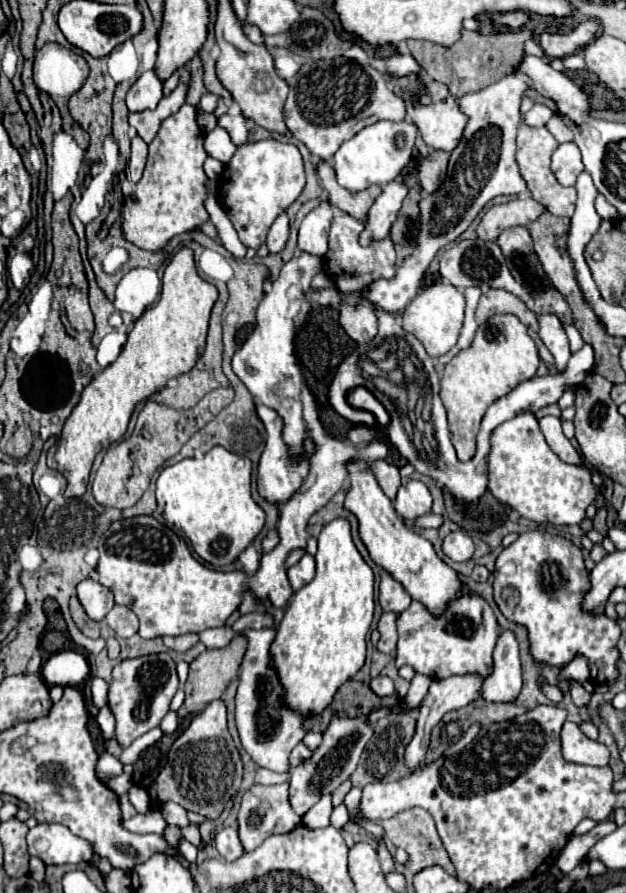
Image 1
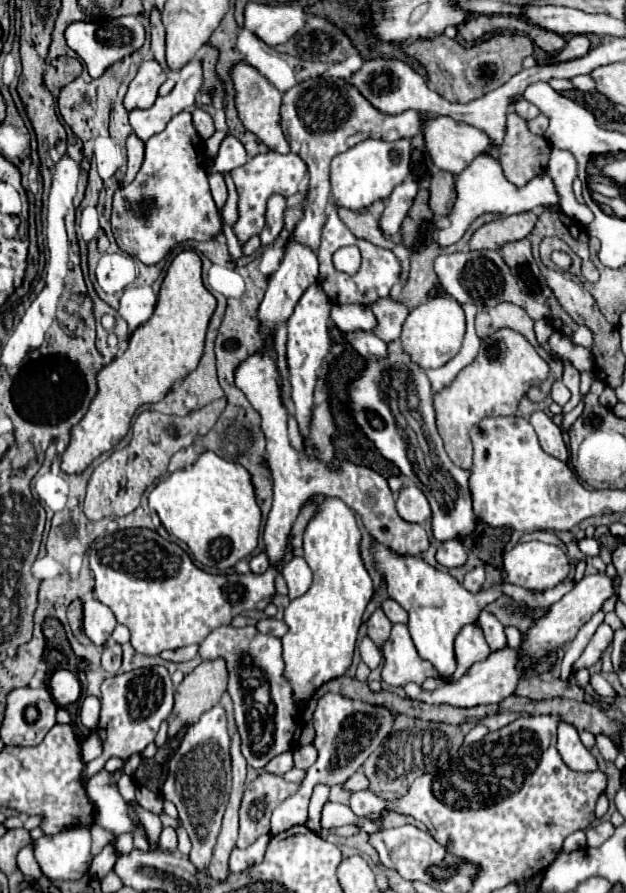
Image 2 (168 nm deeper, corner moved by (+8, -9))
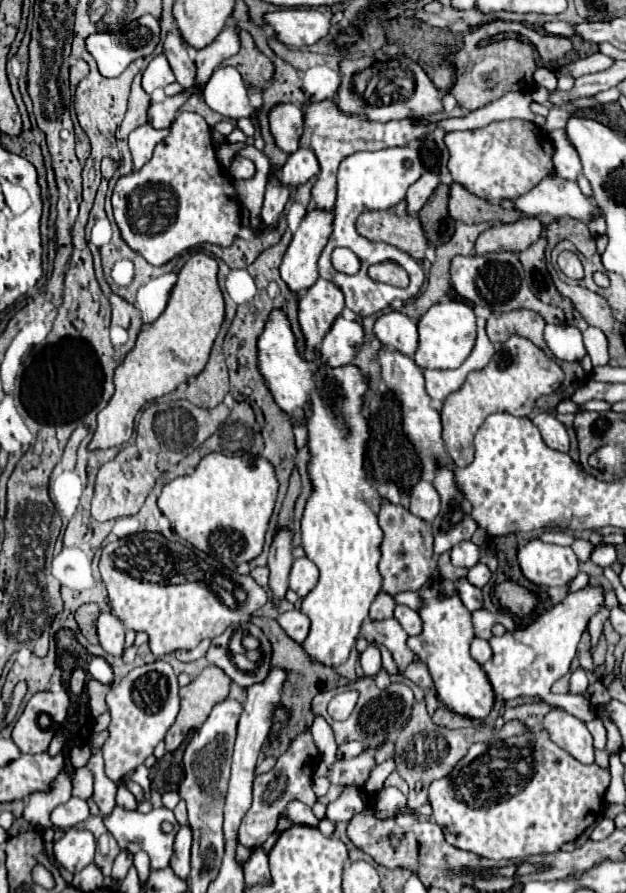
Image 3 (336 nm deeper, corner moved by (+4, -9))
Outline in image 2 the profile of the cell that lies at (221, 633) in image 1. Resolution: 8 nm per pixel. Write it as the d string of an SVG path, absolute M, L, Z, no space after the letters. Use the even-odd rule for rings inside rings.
M220 626L212 630L200 644L200 656L202 660L216 660L218 656L222 656L228 664L230 674L228 692L234 700L236 726L242 736L242 754L248 760L248 764L256 770L262 770L274 756L288 752L296 730L294 724L296 706L288 678L284 676L280 638L260 634L256 626L244 626L244 628ZM244 656L252 660L254 672L248 672L246 668L240 666Z

